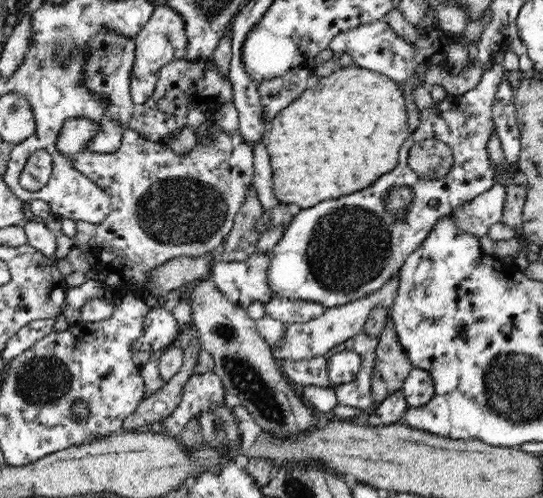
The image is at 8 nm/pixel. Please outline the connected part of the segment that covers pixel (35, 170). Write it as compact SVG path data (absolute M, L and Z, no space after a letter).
M46 150L33 151L29 155L18 181L21 187L27 191L39 191L49 181L52 169L52 157Z

